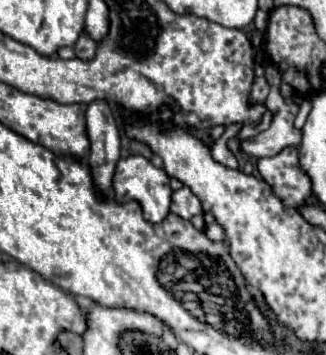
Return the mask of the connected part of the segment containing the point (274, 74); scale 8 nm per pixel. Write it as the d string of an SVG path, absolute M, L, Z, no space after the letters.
M266 66L266 78L270 82L270 94L266 98L266 108L274 112L272 124L268 130L256 134L250 140L240 142L240 150L252 158L264 158L264 156L276 156L286 146L298 146L300 144L300 130L294 128L294 118L298 114L298 104L288 102L280 94L280 72L276 66Z

